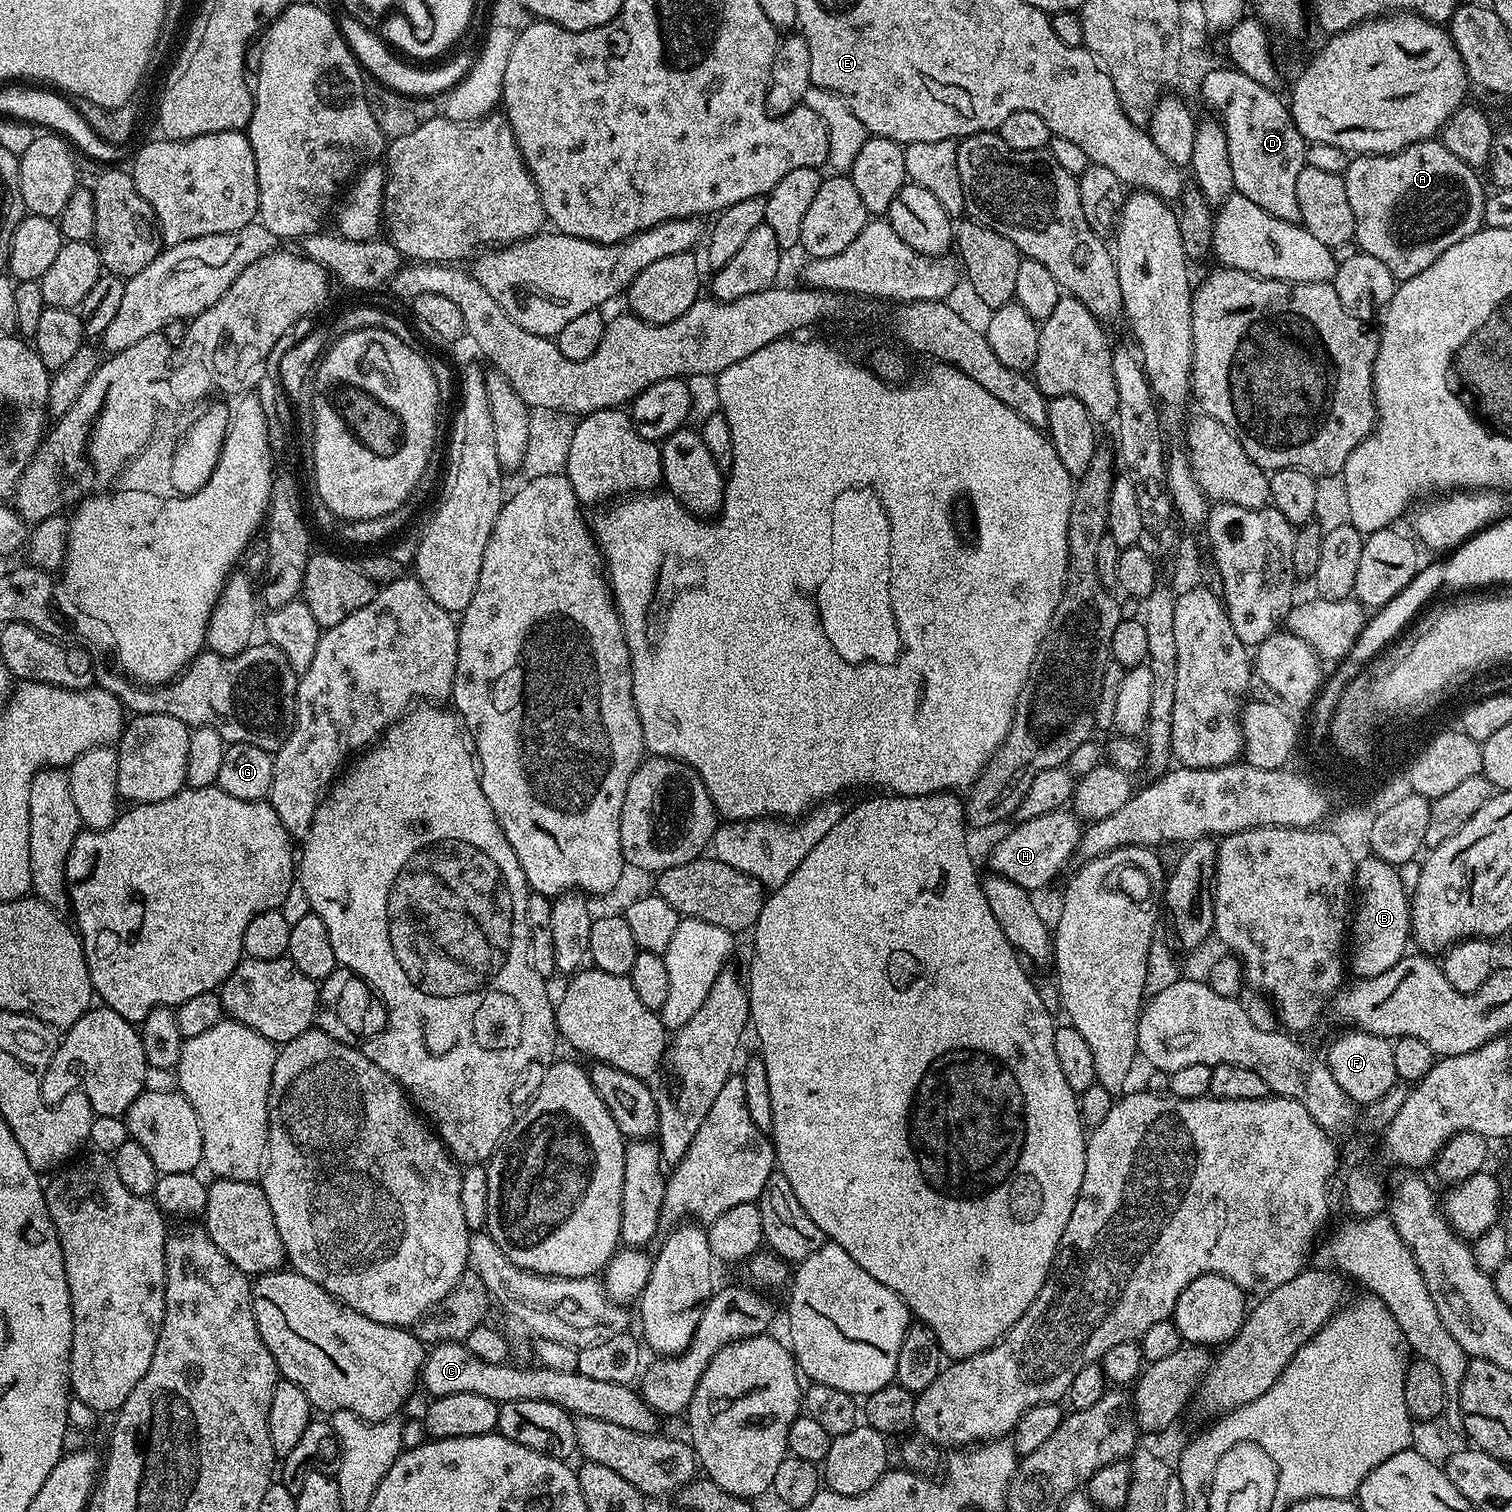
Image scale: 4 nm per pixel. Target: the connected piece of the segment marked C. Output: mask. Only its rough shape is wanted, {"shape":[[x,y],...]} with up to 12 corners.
{"shape":[[436,1342],[419,1383],[435,1398],[549,1400],[573,1417],[651,1433],[635,1387],[577,1371],[482,1362]]}

